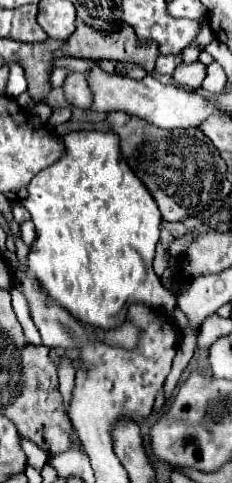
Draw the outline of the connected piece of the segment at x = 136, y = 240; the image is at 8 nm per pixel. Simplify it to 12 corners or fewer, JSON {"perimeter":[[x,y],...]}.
{"perimeter":[[111,131],[65,135],[29,183],[25,271],[117,329],[153,275],[162,221]]}

